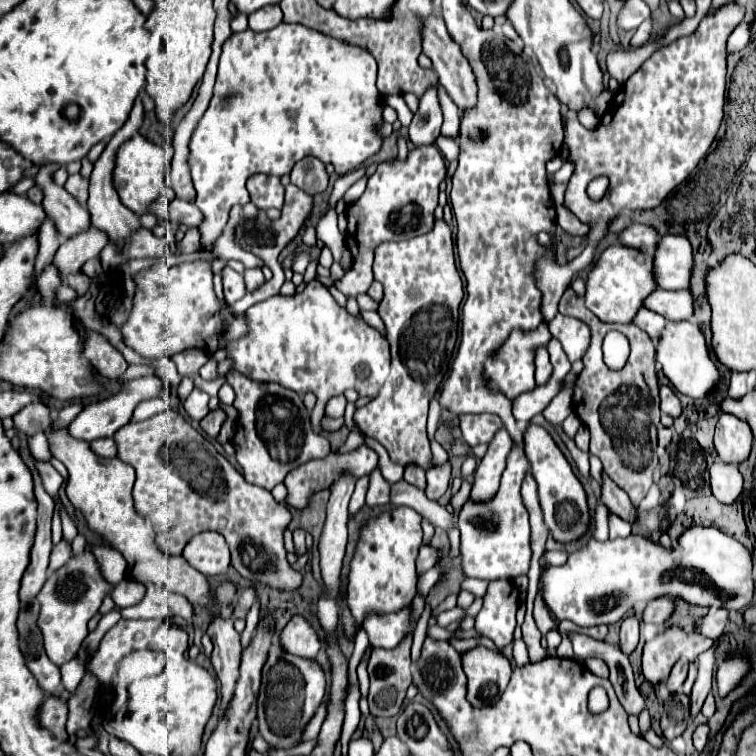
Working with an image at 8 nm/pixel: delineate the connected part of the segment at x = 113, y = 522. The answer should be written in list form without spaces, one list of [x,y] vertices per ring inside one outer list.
[[[51,424],[45,430],[45,436],[49,438],[51,454],[69,470],[67,498],[85,516],[89,528],[103,536],[105,542],[109,542],[125,556],[127,578],[133,578],[137,582],[163,584],[165,588],[187,596],[191,604],[211,604],[211,588],[205,576],[201,572],[195,572],[181,556],[167,556],[165,552],[159,552],[155,538],[151,536],[151,528],[147,528],[147,522],[135,512],[131,496],[131,488],[135,484],[133,468],[119,462],[117,458],[97,456],[95,452],[91,452],[89,442],[75,440],[67,428],[55,430]]]

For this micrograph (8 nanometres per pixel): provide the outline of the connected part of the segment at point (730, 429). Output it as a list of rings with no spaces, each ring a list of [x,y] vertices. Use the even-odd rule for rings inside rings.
[[[721,414],[715,428],[715,450],[723,462],[739,464],[751,452],[753,434],[747,422],[731,414]]]

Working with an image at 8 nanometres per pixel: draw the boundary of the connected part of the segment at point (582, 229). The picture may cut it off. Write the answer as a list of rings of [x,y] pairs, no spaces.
[[[557,206],[557,224],[573,236],[587,236],[591,230],[587,224],[583,224],[579,218],[575,218],[565,206]]]

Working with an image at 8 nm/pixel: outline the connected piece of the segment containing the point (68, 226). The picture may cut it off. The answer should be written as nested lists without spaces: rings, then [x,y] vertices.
[[[55,164],[41,166],[35,176],[35,184],[43,192],[41,206],[47,214],[47,218],[53,220],[53,224],[63,240],[67,236],[73,236],[75,232],[83,232],[83,228],[89,228],[91,220],[87,216],[87,210],[83,206],[79,206],[77,200],[63,186],[57,186],[53,182],[53,172],[59,167]]]

